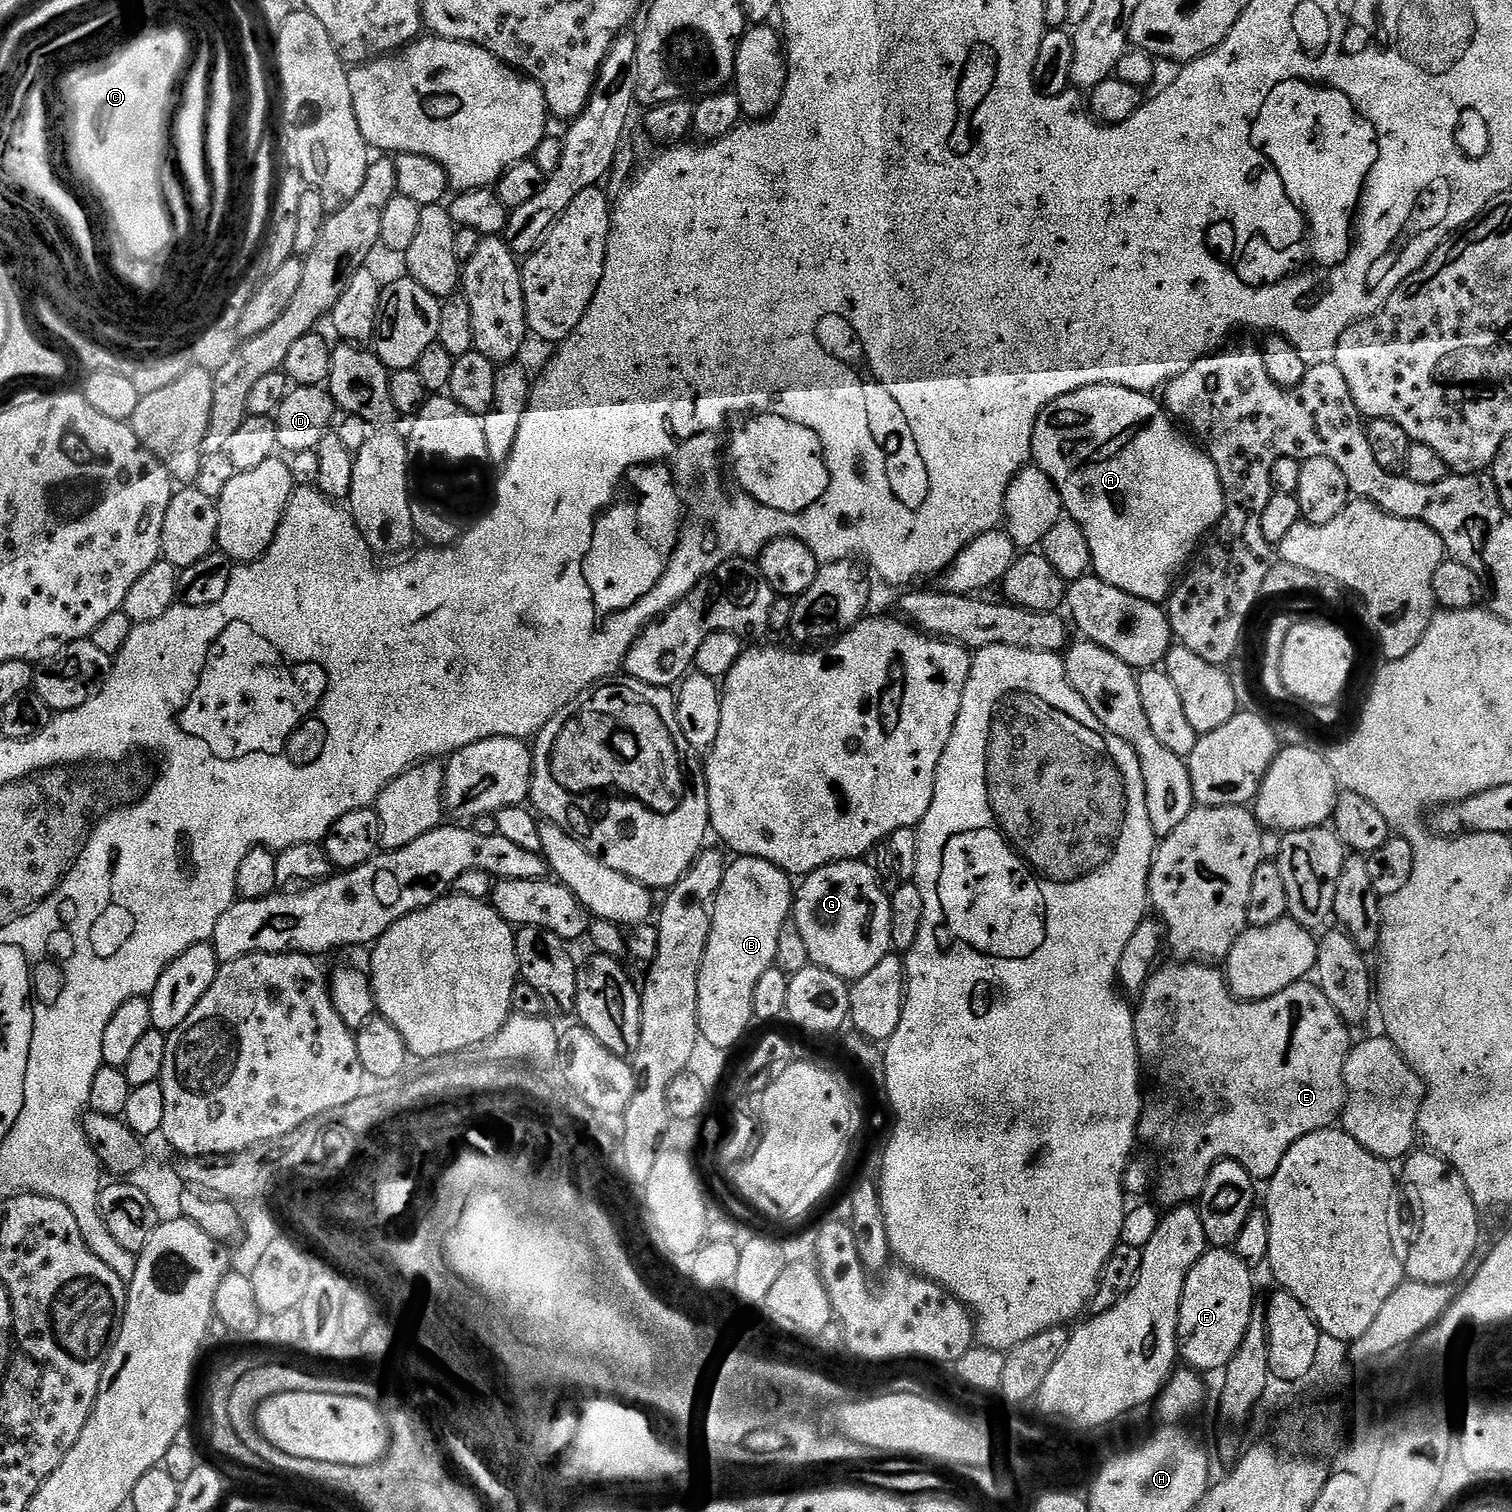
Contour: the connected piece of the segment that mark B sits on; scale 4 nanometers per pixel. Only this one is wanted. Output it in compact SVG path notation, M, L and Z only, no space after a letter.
M741 856L733 861L733 864L731 861L725 867L722 886L718 886L716 901L711 906L712 925L698 974L700 1035L719 1050L734 1047L743 1038L748 1023L753 1023L754 986L758 986L758 978L762 978L766 970L774 967L778 954L778 934L782 934L782 926L789 923L794 912L793 877L762 858Z

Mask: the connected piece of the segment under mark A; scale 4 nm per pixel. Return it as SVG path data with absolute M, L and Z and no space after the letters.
M1099 384L1098 386L1086 386L1082 390L1074 390L1054 402L1050 402L1044 407L1042 414L1038 414L1038 422L1034 422L1032 460L1035 467L1042 469L1050 478L1050 482L1054 482L1060 500L1064 504L1067 519L1075 522L1082 530L1082 534L1086 538L1086 546L1090 550L1091 571L1094 575L1102 582L1106 582L1134 598L1149 600L1151 604L1163 605L1172 595L1172 589L1177 583L1178 577L1187 569L1190 561L1201 547L1202 541L1215 528L1224 513L1224 491L1214 462L1199 443L1193 442L1181 431L1177 421L1169 416L1168 409L1164 407L1163 403L1155 395L1146 392L1126 390L1122 386L1114 386L1113 384Z

